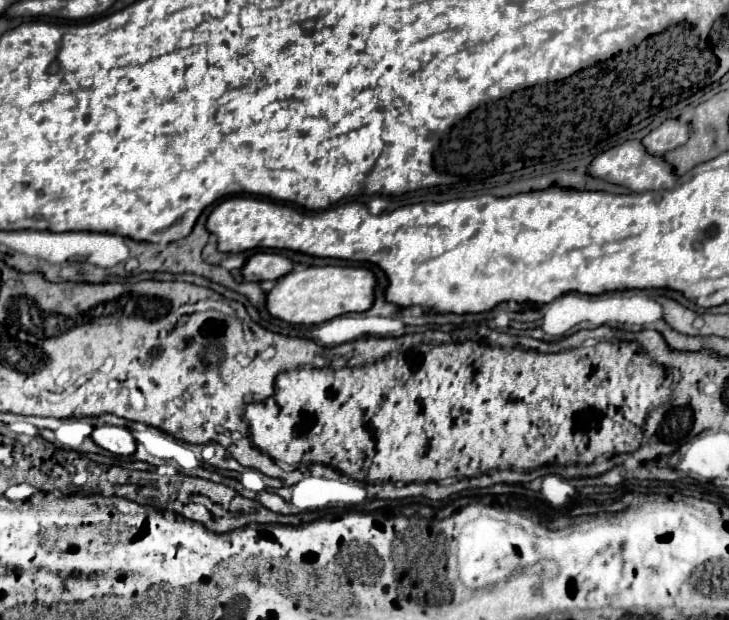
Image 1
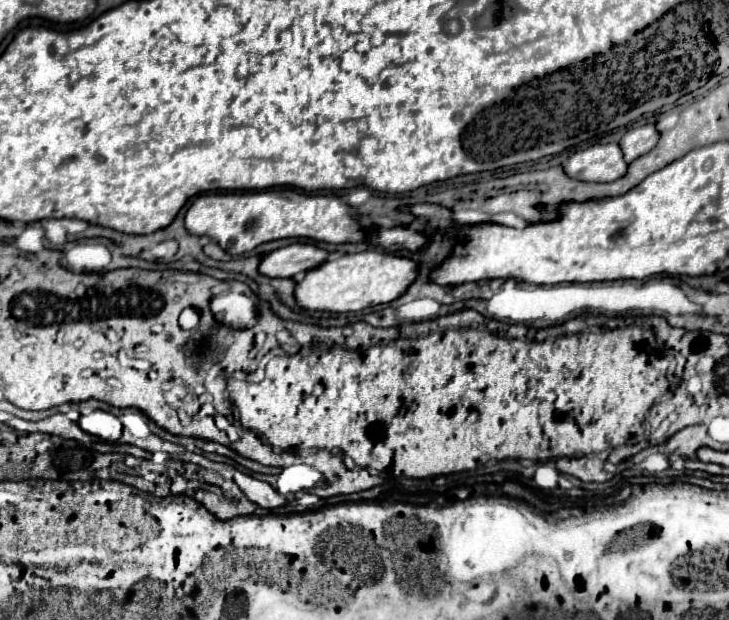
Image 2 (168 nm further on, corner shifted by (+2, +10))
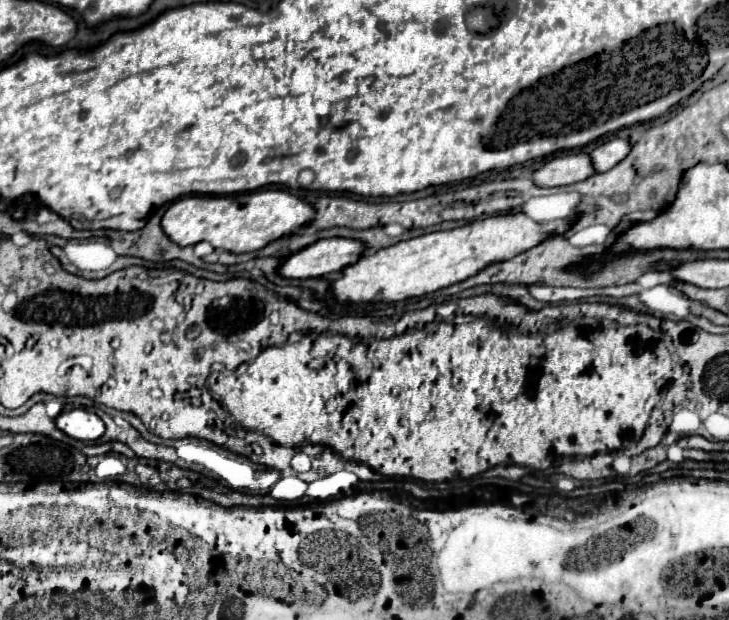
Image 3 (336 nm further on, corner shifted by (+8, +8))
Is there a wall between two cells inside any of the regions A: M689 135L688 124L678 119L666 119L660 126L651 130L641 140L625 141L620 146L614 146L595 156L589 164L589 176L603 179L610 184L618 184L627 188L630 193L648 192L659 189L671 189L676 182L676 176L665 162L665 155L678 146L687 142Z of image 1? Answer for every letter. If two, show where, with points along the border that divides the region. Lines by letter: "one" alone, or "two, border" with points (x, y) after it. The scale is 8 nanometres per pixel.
A: two, border (640, 140), (642, 146), (649, 153), (656, 157), (664, 157)

